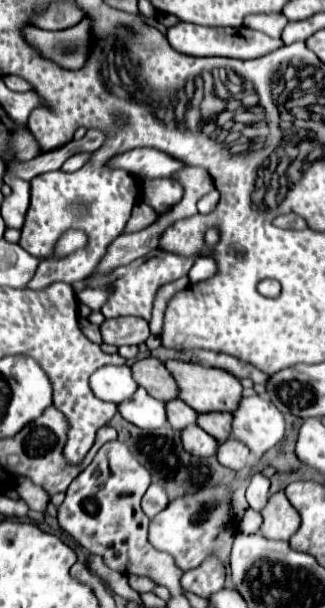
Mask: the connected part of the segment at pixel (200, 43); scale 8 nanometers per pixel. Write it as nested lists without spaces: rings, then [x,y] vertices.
[[[178,22],[176,26],[168,28],[166,34],[170,46],[182,54],[188,56],[226,56],[226,58],[240,58],[240,60],[250,60],[250,58],[260,58],[268,52],[272,52],[283,45],[281,39],[273,39],[262,32],[250,30],[250,28],[208,28],[208,26],[198,26],[198,24],[188,24],[188,22]]]

